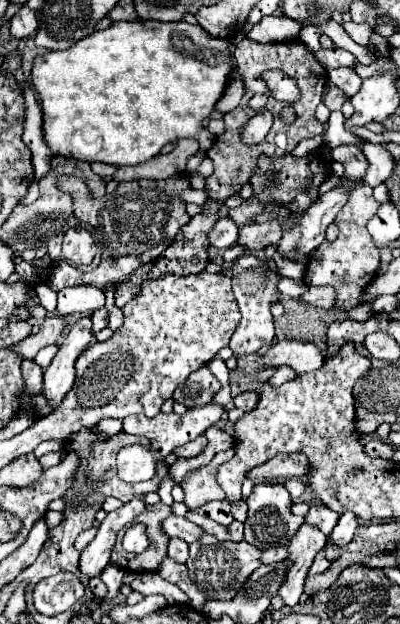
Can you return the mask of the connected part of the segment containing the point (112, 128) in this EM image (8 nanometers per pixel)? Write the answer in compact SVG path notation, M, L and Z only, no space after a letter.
M117 21L65 51L37 55L31 79L41 101L43 133L53 155L123 167L153 159L167 143L181 137L197 139L201 151L207 151L213 145L215 135L203 125L203 121L215 111L235 67L237 63L229 41L211 37L201 25L189 25L185 21Z

